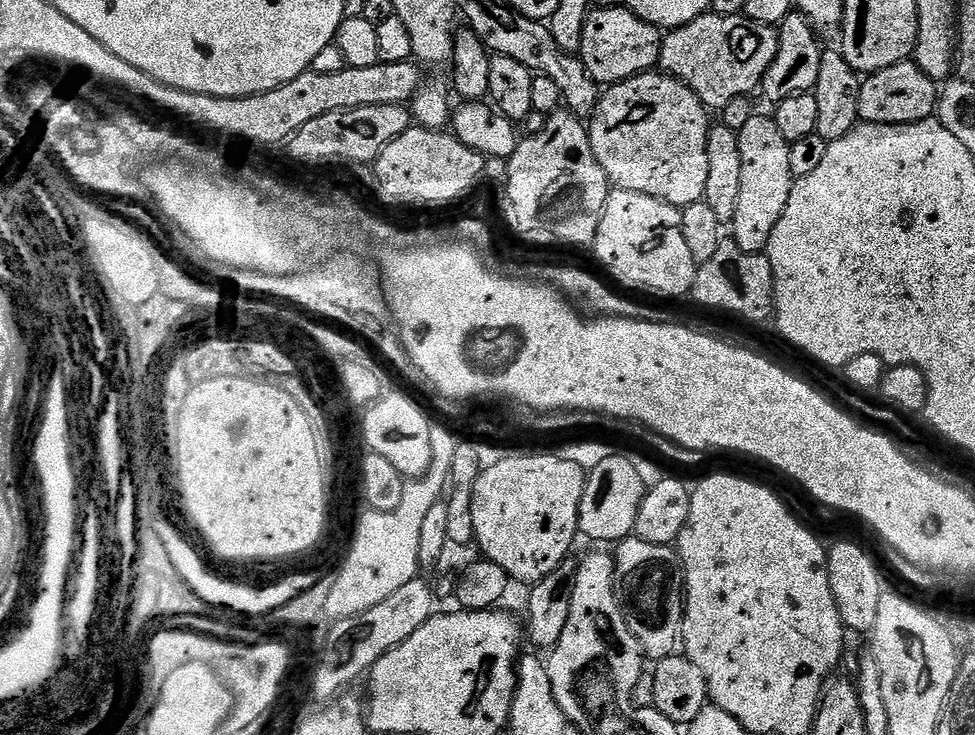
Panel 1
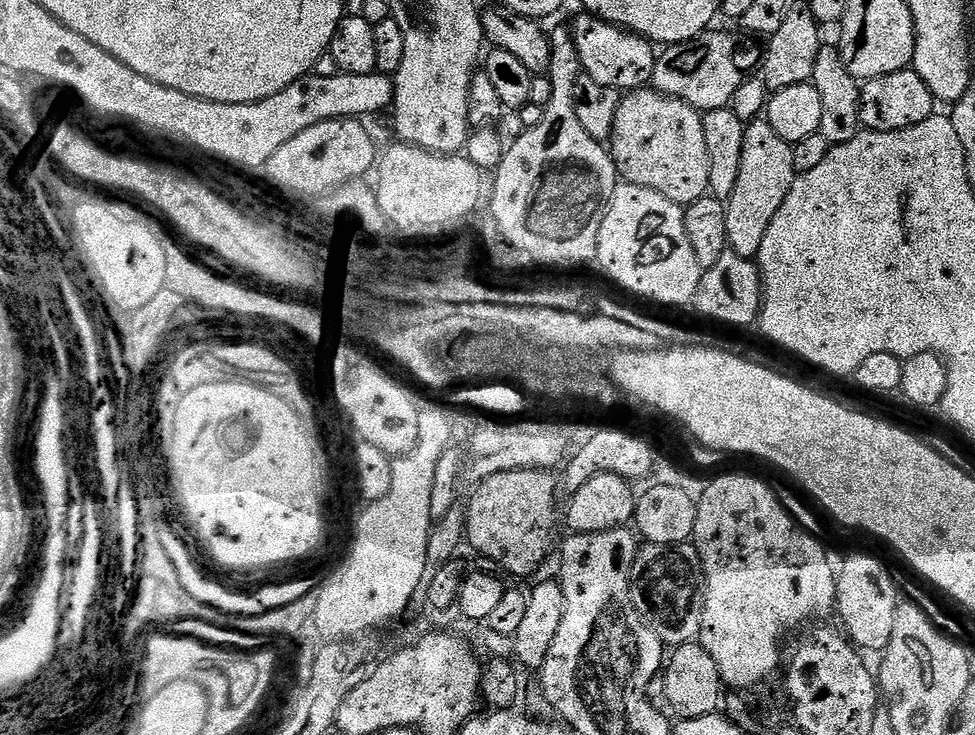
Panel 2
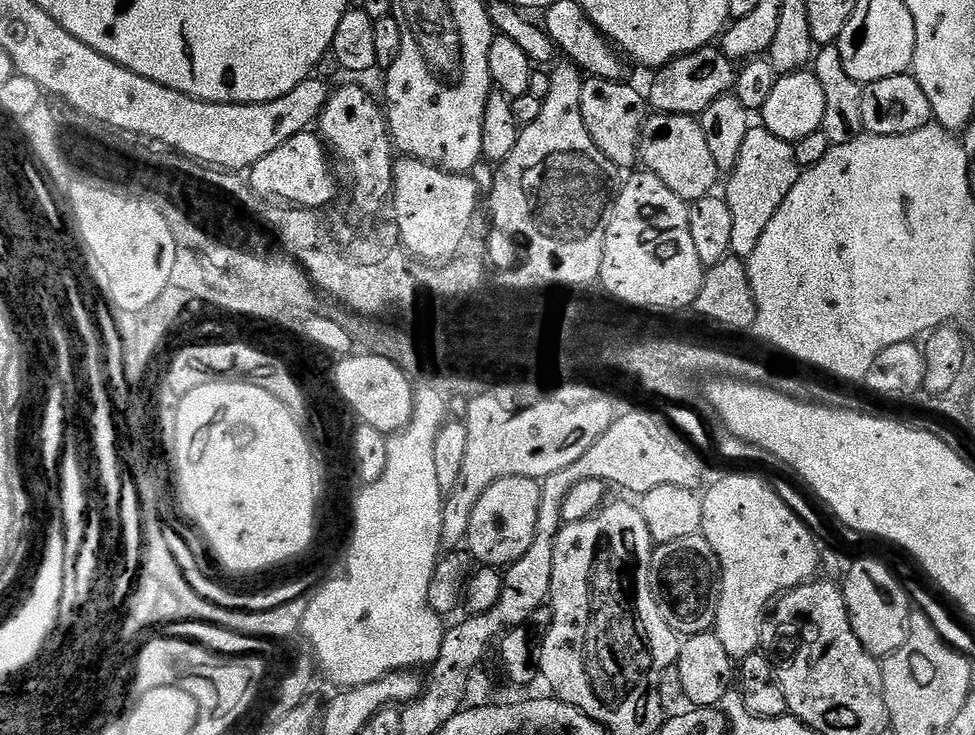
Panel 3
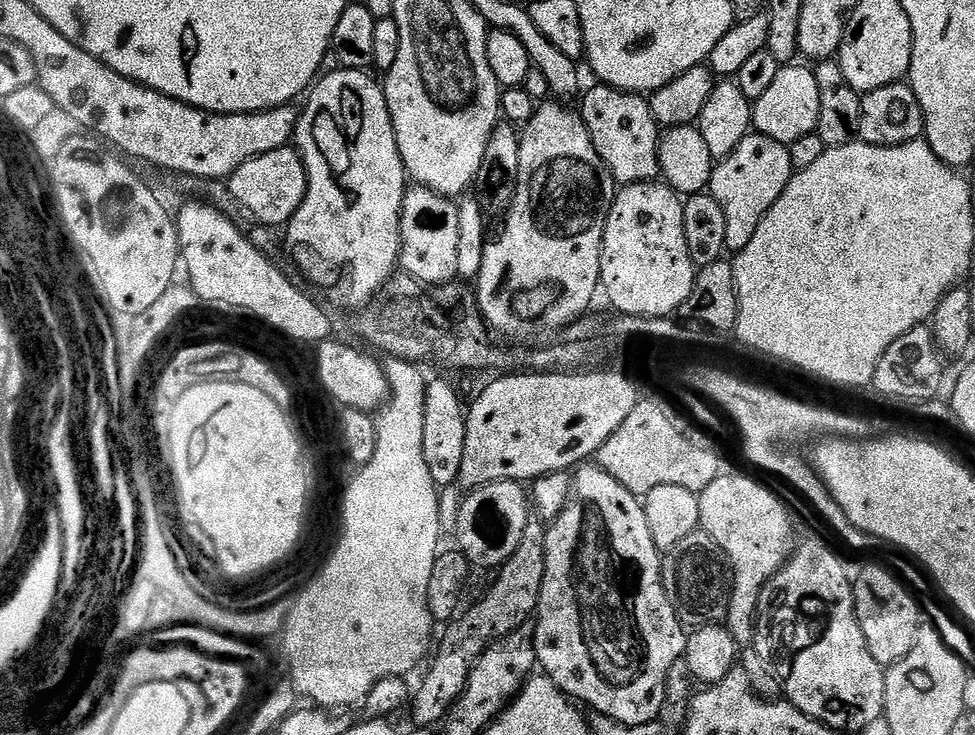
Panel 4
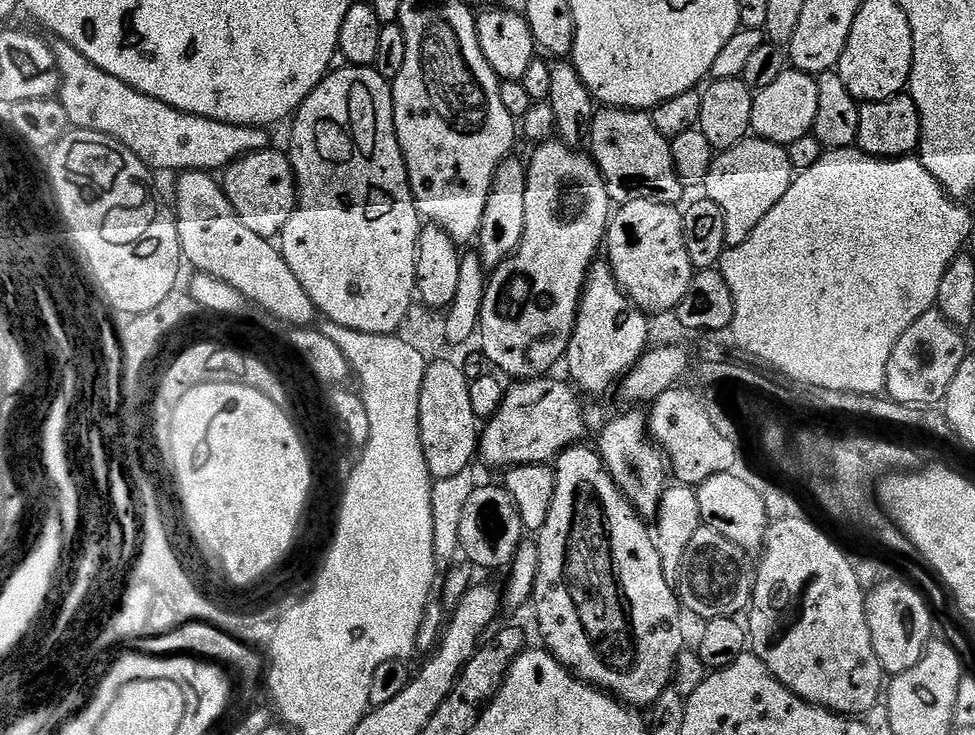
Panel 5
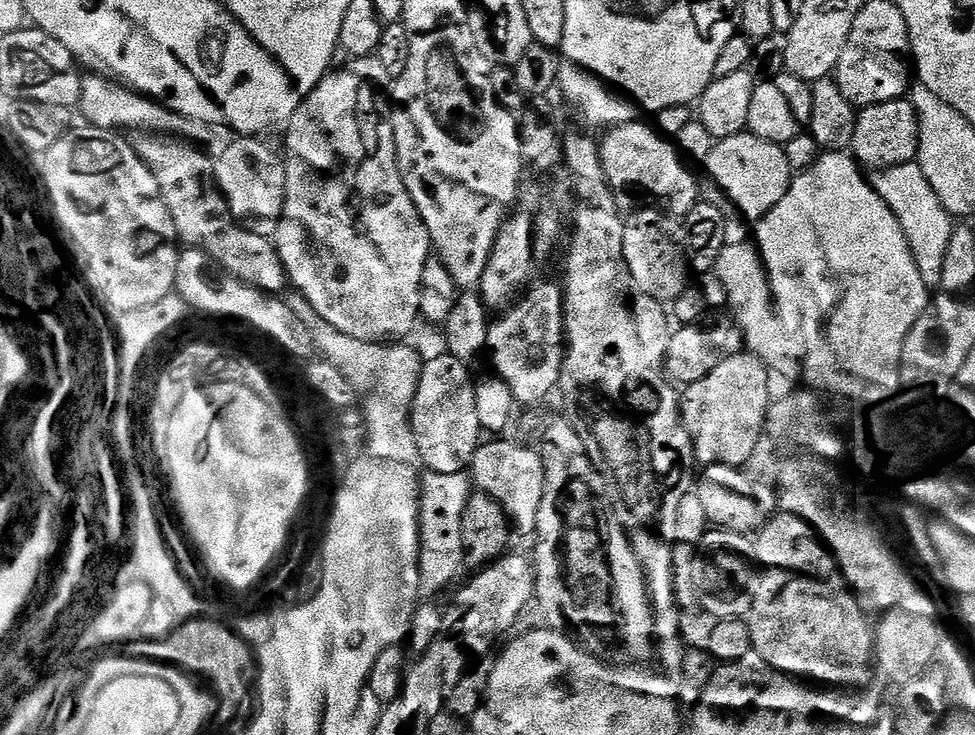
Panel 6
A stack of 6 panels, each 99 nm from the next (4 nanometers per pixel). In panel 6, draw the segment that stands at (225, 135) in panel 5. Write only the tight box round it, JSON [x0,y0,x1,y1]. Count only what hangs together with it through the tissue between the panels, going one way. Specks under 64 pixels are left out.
[78,74,198,138]

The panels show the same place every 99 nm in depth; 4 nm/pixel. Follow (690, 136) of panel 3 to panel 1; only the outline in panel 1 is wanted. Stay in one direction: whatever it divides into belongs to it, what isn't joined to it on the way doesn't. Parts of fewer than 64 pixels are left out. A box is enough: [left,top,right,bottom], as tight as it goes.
[587,70,709,210]

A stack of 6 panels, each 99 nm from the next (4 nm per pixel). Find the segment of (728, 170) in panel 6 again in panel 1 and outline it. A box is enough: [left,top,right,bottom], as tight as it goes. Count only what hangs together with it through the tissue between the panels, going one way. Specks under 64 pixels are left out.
[730,114,794,253]

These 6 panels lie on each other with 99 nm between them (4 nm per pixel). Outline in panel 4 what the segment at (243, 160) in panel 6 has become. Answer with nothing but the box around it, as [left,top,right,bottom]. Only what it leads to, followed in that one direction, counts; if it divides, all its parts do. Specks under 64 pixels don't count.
[226,146,308,226]

